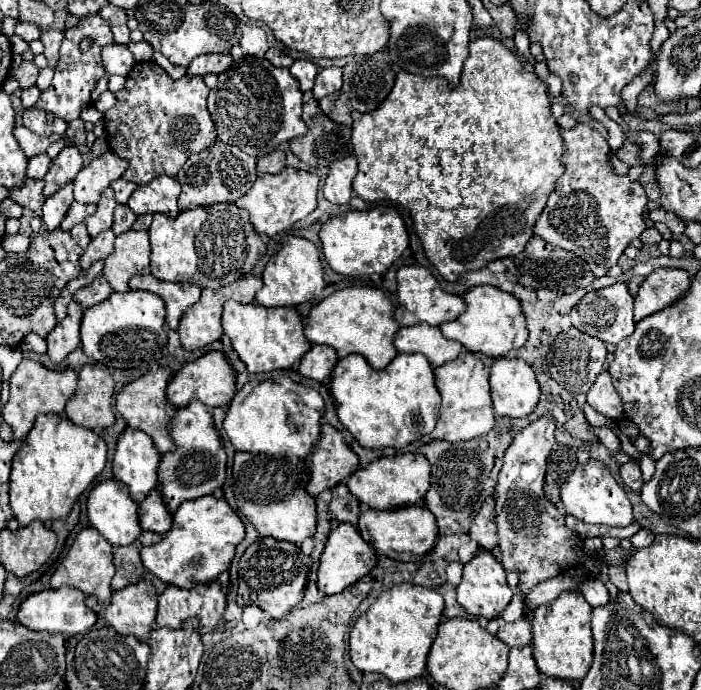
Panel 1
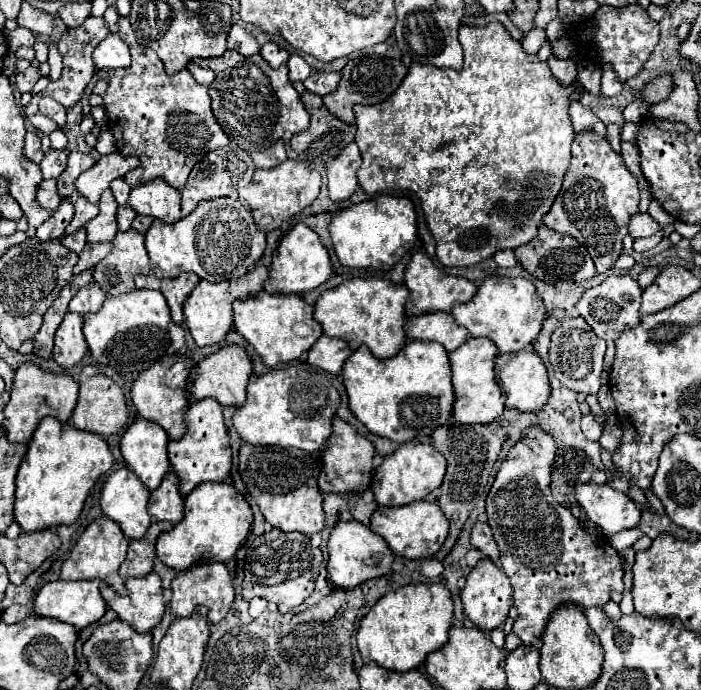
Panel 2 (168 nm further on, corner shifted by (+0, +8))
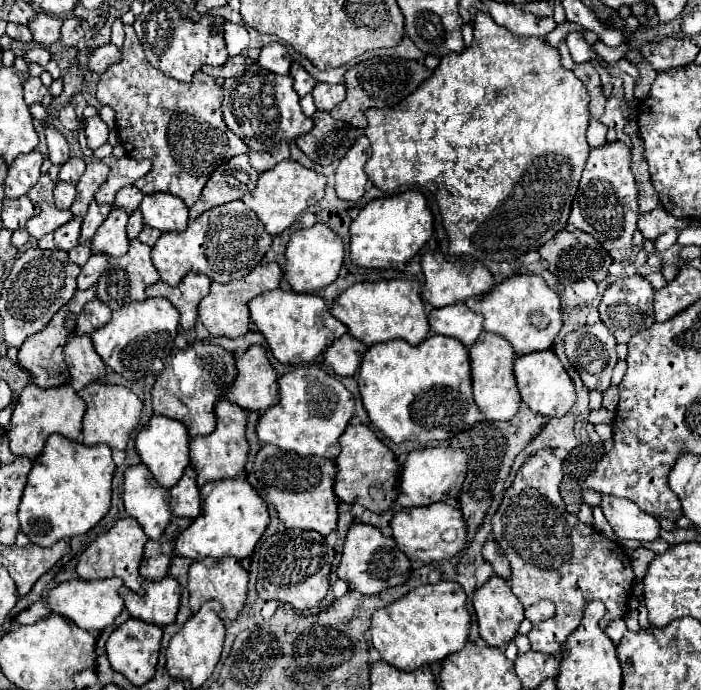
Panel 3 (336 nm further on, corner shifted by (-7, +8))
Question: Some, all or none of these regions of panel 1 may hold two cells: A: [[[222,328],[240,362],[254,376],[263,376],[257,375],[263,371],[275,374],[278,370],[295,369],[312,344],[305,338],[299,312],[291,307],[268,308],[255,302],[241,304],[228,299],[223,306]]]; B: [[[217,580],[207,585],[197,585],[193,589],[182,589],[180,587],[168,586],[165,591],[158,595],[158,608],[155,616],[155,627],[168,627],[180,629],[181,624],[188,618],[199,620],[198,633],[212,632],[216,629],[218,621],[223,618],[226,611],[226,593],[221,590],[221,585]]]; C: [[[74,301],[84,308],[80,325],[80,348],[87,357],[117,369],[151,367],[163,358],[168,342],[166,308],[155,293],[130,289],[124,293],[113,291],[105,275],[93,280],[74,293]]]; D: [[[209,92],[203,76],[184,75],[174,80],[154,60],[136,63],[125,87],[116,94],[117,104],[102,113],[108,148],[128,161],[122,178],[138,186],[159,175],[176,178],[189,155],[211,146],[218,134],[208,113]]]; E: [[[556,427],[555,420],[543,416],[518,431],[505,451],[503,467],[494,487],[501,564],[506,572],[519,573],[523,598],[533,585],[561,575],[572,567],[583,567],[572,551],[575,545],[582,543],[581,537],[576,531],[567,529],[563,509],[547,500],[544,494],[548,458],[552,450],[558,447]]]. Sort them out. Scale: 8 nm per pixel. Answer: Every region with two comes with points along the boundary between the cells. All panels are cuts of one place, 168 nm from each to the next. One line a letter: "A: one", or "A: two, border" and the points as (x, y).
A: one
B: one
C: two, border (112, 290), (101, 302), (84, 308)
D: one
E: one

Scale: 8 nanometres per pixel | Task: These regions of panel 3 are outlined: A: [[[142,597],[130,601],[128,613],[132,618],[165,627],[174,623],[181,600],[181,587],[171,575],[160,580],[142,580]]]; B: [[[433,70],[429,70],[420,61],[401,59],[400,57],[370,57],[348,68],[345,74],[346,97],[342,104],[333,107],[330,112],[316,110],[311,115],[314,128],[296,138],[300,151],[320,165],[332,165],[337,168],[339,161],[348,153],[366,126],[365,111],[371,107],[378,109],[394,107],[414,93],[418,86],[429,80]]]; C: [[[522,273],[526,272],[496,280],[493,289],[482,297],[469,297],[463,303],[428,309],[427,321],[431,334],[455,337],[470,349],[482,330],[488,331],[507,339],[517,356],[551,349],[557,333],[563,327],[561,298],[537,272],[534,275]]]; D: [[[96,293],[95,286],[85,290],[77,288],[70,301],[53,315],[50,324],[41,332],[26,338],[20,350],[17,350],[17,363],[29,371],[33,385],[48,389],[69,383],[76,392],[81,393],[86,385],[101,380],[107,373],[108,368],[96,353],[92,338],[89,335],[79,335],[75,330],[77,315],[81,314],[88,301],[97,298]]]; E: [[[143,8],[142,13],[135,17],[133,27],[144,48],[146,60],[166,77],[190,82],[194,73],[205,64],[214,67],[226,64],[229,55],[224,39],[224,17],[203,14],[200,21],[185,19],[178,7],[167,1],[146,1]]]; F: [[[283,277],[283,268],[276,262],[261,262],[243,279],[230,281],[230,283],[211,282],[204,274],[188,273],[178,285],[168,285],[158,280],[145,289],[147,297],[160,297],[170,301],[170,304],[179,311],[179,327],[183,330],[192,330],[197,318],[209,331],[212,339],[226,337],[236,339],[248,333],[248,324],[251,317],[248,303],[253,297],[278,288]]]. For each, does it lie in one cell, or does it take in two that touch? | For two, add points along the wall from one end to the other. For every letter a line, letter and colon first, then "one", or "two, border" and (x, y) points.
A: one
B: two, border (329, 112), (338, 120), (343, 120), (353, 126), (363, 128)
C: two, border (465, 302), (470, 309), (482, 318), (483, 329)
D: two, border (74, 330), (65, 338), (62, 347), (63, 358), (70, 379), (69, 382)
E: one
F: two, border (211, 282), (208, 291), (197, 305), (198, 317)

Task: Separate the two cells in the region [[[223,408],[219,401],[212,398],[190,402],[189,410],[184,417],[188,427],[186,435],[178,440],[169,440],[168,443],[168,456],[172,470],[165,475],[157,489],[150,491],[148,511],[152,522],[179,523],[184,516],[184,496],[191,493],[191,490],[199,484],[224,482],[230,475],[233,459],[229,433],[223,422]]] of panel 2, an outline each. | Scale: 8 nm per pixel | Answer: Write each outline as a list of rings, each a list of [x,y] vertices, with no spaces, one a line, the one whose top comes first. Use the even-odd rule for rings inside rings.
[[[212,398],[192,400],[184,417],[188,427],[186,435],[178,440],[169,440],[170,465],[179,478],[179,490],[182,496],[191,493],[191,490],[199,484],[224,482],[230,475],[233,459],[229,433],[223,422],[223,408],[219,401]]]
[[[169,470],[159,487],[150,491],[148,511],[152,522],[179,523],[183,520],[184,509],[185,498],[179,490],[179,478]]]

